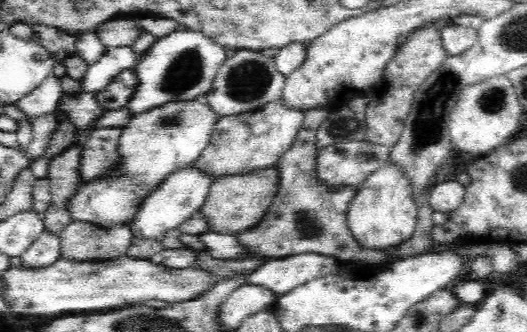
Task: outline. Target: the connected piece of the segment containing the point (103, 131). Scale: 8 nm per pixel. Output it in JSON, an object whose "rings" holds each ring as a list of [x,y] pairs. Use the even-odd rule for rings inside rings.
{"rings":[[[101,127],[87,138],[85,150],[83,150],[83,166],[81,166],[84,181],[102,175],[102,172],[116,161],[118,157],[116,144],[120,130],[121,127]]]}

